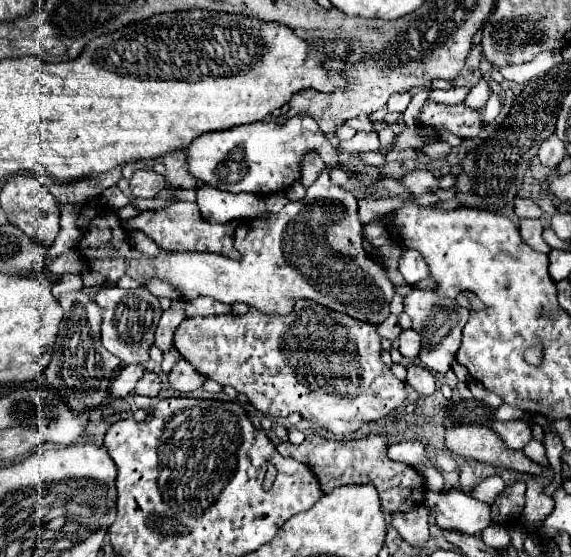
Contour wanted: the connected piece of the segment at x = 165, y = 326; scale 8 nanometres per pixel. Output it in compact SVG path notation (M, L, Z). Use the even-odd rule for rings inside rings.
M174 300L172 306L162 312L162 318L156 328L156 340L154 340L154 346L158 346L162 352L172 350L174 346L172 338L174 338L176 326L184 320L184 304L186 304L184 300Z

